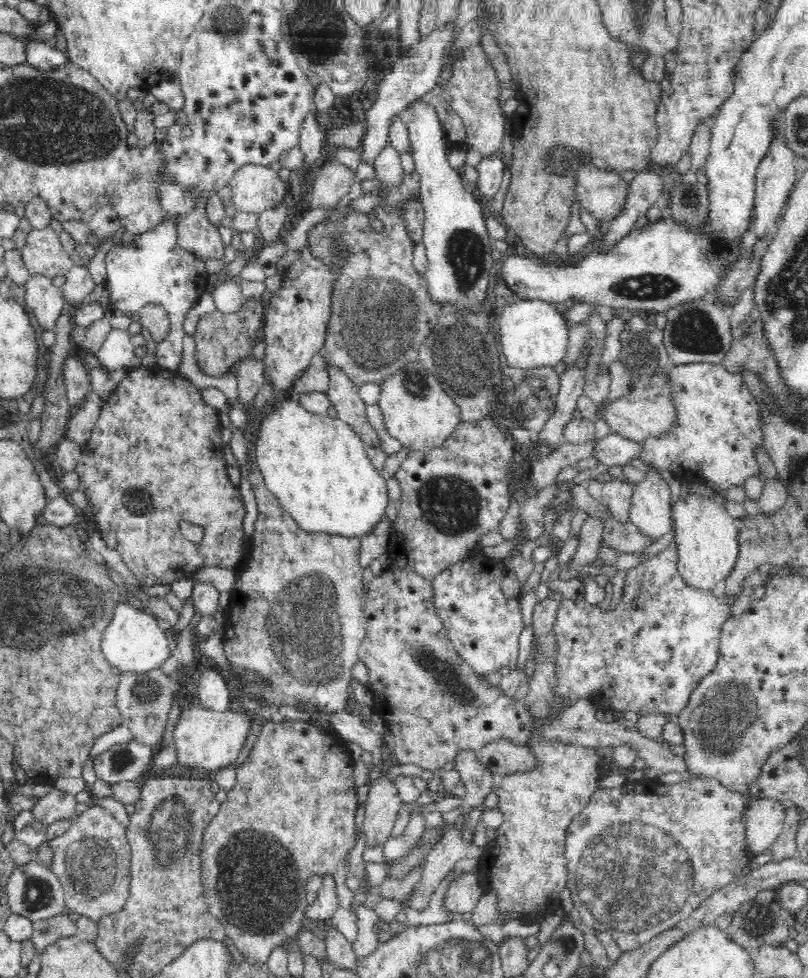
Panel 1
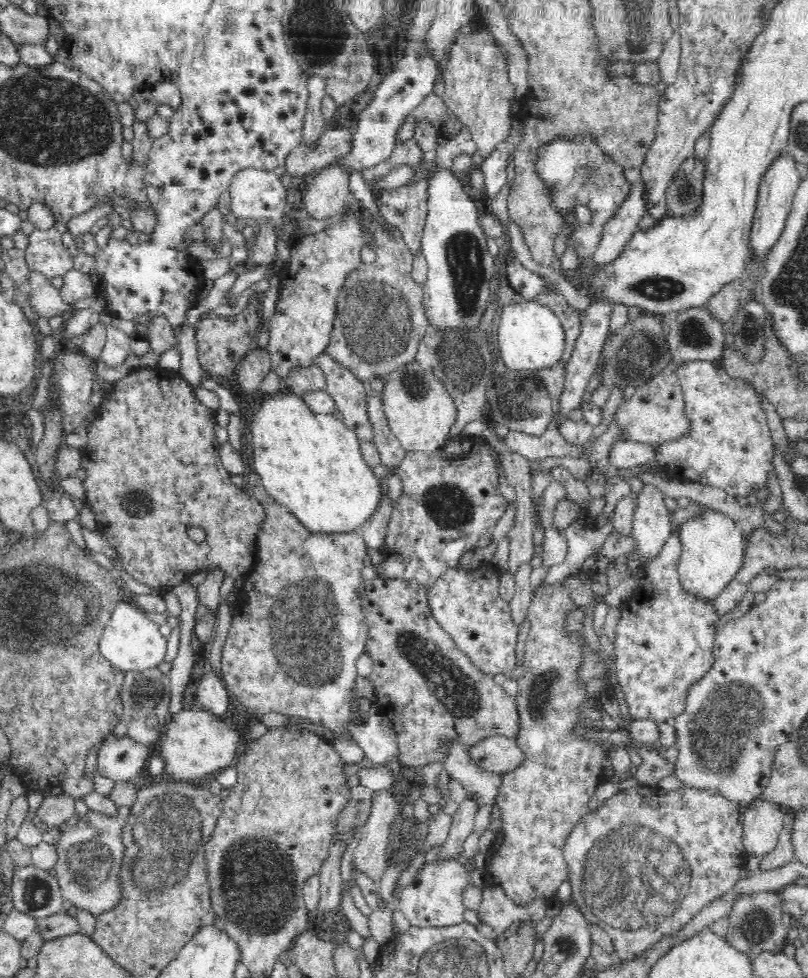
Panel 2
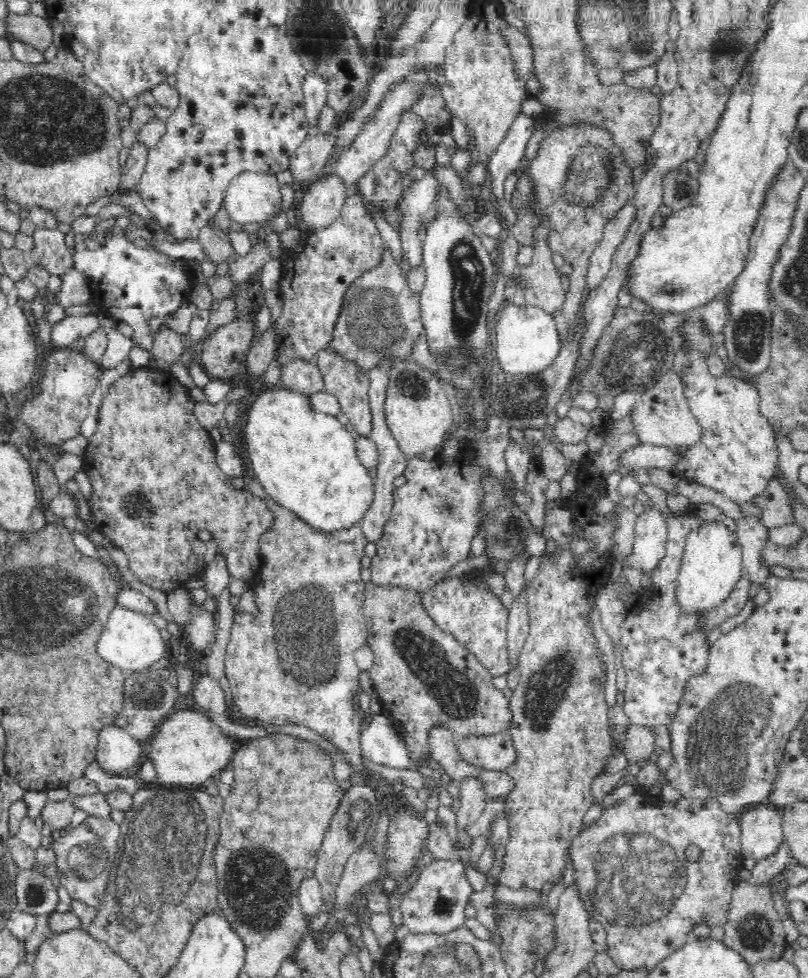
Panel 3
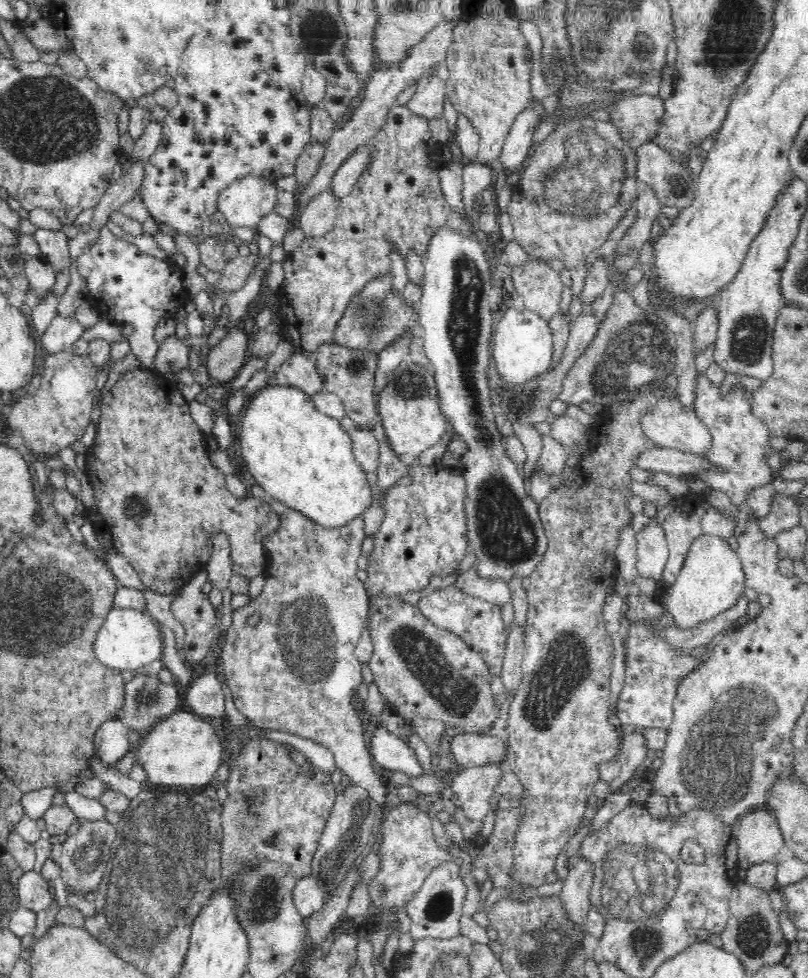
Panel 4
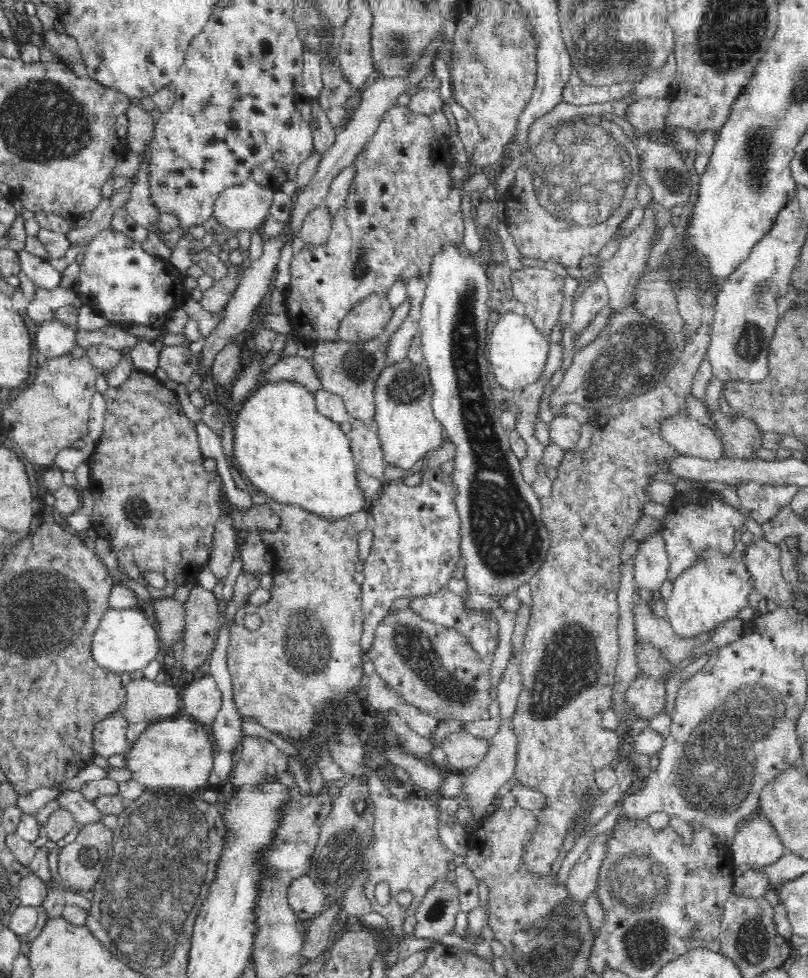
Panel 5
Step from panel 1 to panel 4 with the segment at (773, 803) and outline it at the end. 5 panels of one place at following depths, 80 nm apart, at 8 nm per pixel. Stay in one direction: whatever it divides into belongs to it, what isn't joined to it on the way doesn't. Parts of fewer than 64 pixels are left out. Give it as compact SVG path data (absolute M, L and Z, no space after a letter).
M759 807L749 813L742 814L736 822L736 830L738 830L738 860L747 860L754 866L774 859L782 846L786 844L776 815L766 807Z

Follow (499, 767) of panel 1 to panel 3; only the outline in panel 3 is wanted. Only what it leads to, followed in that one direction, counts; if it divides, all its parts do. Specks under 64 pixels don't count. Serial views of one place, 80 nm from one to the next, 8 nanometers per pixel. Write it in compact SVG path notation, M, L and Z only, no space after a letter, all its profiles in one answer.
M510 732L488 737L457 738L458 752L471 765L489 771L506 771L518 758Z

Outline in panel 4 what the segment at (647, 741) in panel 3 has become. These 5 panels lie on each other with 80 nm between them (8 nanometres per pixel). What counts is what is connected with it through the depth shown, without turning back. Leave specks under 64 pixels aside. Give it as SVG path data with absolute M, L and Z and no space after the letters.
M640 729L632 734L621 735L620 755L615 762L619 765L620 774L610 783L610 790L619 792L637 780L636 769L647 758L648 744L646 735Z

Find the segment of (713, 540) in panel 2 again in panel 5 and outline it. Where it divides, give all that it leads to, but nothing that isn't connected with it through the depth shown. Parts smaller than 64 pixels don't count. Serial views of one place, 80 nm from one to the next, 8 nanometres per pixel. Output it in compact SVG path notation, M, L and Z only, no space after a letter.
M704 546L697 550L694 562L674 579L672 593L665 601L666 620L677 634L685 638L710 632L735 619L740 608L748 606L752 590L751 578L743 562L724 553L720 547Z

